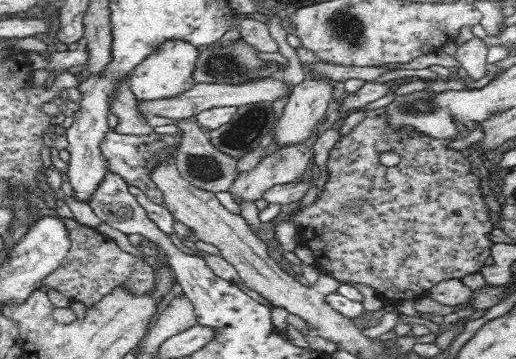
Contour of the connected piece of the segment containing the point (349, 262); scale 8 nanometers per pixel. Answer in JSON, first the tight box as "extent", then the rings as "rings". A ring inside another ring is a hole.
{"extent":[286,113,494,304],"rings":[[[377,113],[366,115],[366,117],[356,125],[349,134],[343,136],[334,144],[327,158],[327,179],[322,194],[316,200],[301,211],[292,211],[286,219],[292,219],[296,224],[297,238],[299,244],[310,248],[313,253],[313,266],[318,268],[321,275],[332,276],[340,282],[357,282],[366,284],[374,289],[376,296],[380,299],[396,304],[400,300],[410,299],[413,301],[421,298],[423,294],[444,280],[452,278],[463,279],[474,272],[480,272],[480,268],[485,264],[490,264],[491,247],[494,243],[490,241],[488,235],[494,230],[489,211],[490,209],[480,195],[480,178],[469,170],[473,168],[470,159],[464,157],[464,150],[447,149],[449,138],[430,138],[425,134],[420,134],[410,128],[401,128],[387,122],[387,116]],[[383,152],[396,152],[400,156],[400,162],[396,166],[388,167],[380,162],[380,154]]]}

